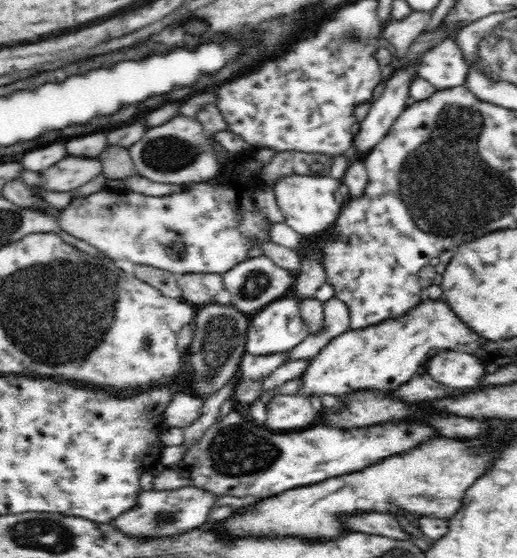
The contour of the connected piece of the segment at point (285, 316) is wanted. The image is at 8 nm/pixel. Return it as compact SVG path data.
M289 293L281 299L270 302L250 316L245 352L252 356L277 354L292 349L296 344L305 341L308 335L309 331L303 322L298 301Z

